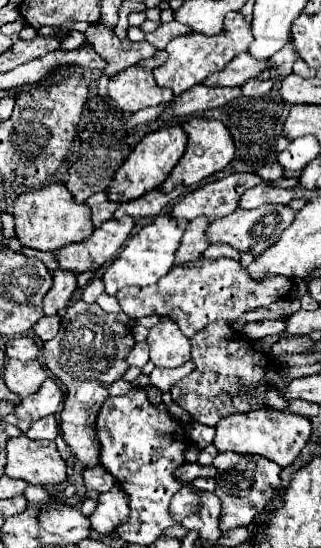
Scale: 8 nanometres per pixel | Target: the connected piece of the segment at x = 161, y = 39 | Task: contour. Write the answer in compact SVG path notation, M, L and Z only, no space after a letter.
M169 22L169 24L161 24L155 32L147 34L145 40L151 42L157 50L165 50L165 46L175 38L175 36L181 36L181 34L189 34L191 28L189 26L183 26L181 22Z

